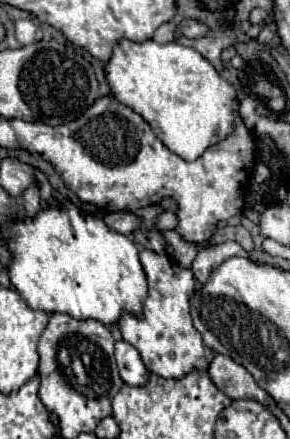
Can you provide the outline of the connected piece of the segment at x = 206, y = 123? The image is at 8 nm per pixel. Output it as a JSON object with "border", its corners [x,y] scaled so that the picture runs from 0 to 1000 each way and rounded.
{"border":[[[417,91],[362,150],[362,173],[390,205],[390,219],[431,241],[459,246],[472,260],[486,260],[514,278],[541,314],[631,364],[679,364],[714,337],[741,333],[803,301],[803,278],[824,255],[817,196],[783,187],[762,173],[762,164],[741,159],[734,146],[666,109],[645,109],[617,96],[541,100],[528,91],[500,96]]]}

